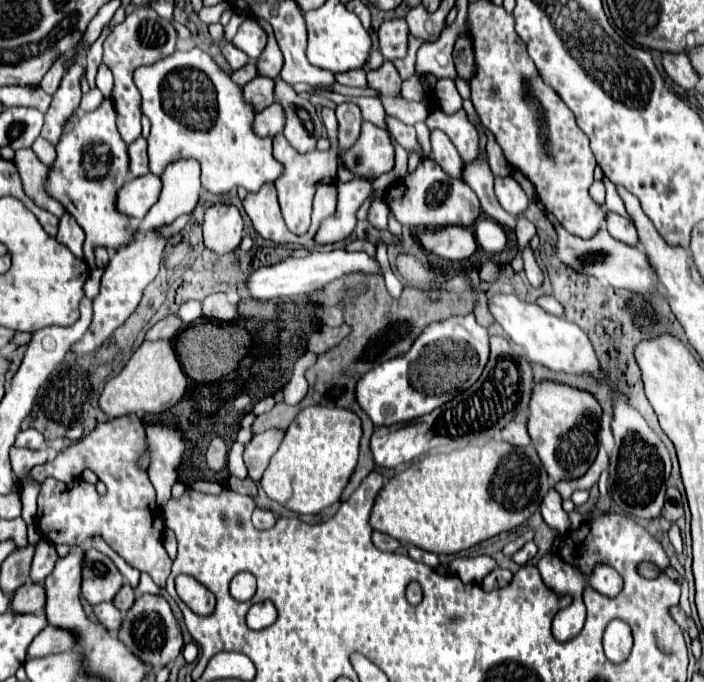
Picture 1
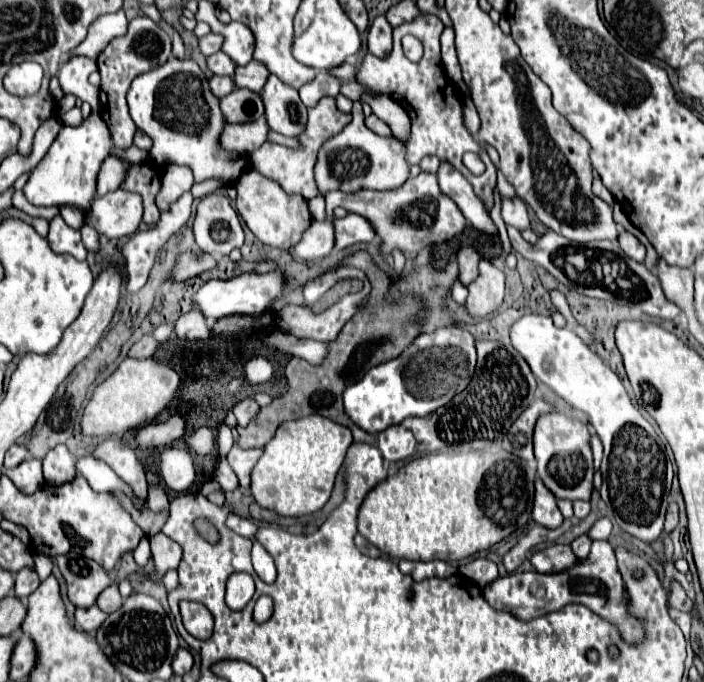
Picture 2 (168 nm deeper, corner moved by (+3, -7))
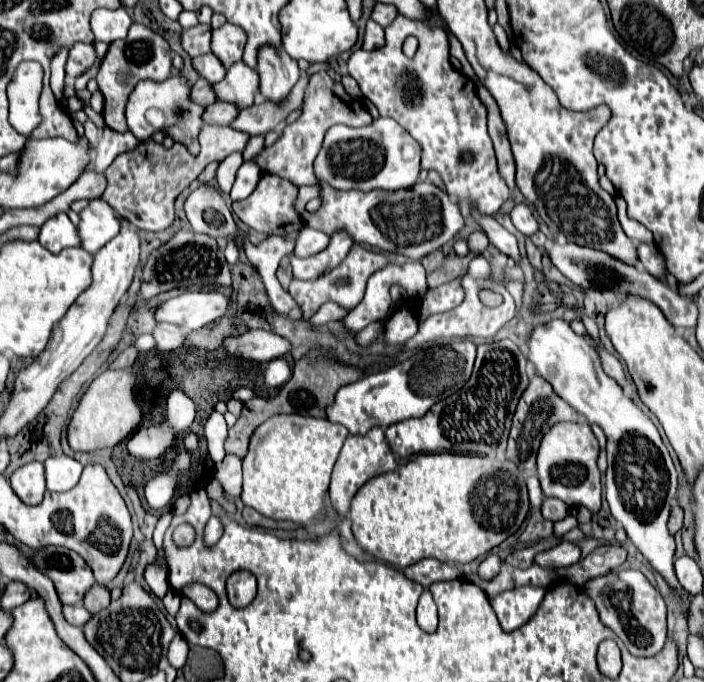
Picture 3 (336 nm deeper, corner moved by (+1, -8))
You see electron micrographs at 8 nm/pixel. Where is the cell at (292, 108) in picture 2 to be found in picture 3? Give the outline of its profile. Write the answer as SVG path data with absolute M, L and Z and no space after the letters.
M271 44L259 48L255 70L261 78L261 92L277 104L283 102L283 98L299 80L297 62L291 56L287 56L287 52Z

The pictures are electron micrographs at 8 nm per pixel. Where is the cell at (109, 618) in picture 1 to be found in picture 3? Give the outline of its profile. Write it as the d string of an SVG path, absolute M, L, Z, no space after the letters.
M81 604L63 606L63 616L65 616L65 620L67 620L69 624L73 624L73 626L83 626L83 624L91 618L91 614L89 614Z

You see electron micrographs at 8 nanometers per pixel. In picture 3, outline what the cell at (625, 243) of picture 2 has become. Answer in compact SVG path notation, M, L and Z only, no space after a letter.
M639 244L637 248L639 252L639 262L645 266L645 270L649 274L653 274L655 278L665 278L667 266L665 266L665 256L661 254L661 250L655 244Z

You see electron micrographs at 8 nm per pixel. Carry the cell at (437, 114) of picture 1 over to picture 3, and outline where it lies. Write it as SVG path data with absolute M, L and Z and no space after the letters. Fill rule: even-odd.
M397 16L385 28L385 44L373 52L353 50L347 66L349 74L359 82L363 96L377 106L379 114L393 118L421 144L421 166L439 172L447 192L459 198L459 206L475 206L481 214L489 216L501 208L511 190L499 174L487 134L487 108L479 100L473 80L451 66L449 38L443 28L423 28L423 24ZM407 36L419 40L413 58L403 54ZM463 152L471 152L473 160L467 164L461 162Z

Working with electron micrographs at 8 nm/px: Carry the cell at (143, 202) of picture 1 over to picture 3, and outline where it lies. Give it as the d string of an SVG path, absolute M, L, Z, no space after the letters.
M101 198L91 200L91 204L79 216L81 222L77 224L77 236L81 240L81 248L89 254L95 254L119 232L117 212Z

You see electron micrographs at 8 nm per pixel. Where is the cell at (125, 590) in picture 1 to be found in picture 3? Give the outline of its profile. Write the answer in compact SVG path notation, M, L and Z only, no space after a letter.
M99 584L91 586L91 588L87 590L87 594L83 596L83 606L85 606L91 614L95 614L95 612L107 608L109 602L111 602L109 590L107 590L105 586L99 586Z

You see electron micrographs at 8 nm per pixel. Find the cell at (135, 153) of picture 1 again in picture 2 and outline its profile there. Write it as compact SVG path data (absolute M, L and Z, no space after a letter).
M111 155L109 159L105 159L101 167L101 175L97 179L97 195L101 197L109 191L117 191L125 181L125 173L131 169L131 165L133 163L121 159L119 155Z

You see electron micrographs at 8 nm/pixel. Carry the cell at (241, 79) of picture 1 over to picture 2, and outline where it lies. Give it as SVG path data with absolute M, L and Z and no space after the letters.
M211 77L209 79L209 85L211 85L211 91L217 95L217 97L225 97L229 95L233 89L235 89L235 83L231 77Z

